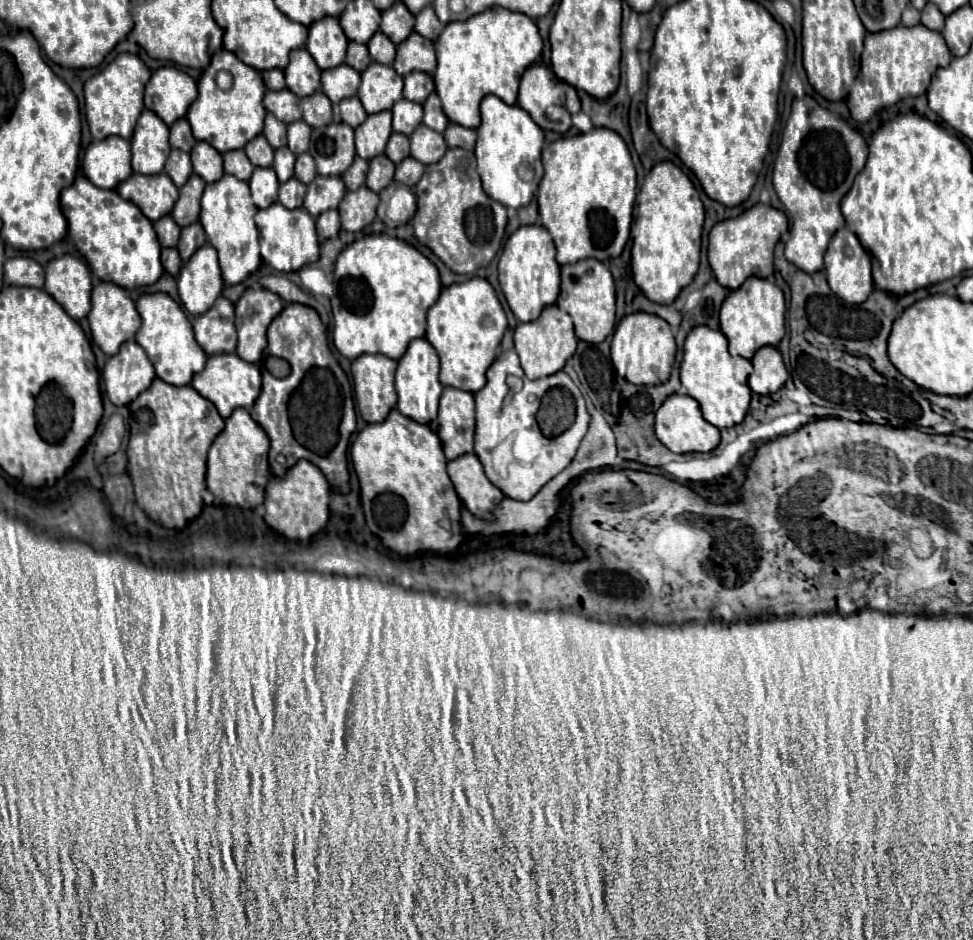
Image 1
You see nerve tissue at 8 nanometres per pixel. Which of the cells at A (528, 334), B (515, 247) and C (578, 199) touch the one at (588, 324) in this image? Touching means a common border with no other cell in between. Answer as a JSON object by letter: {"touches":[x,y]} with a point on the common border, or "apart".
{"A":{"touches":[570,318]},"B":{"touches":[560,284]},"C":{"touches":[586,258]}}

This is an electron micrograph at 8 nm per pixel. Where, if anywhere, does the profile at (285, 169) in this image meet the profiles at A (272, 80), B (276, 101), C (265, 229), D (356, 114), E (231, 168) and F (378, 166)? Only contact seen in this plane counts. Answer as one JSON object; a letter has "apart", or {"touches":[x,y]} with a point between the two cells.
{"A":"apart","B":"apart","C":"apart","D":"apart","E":"apart","F":"apart"}

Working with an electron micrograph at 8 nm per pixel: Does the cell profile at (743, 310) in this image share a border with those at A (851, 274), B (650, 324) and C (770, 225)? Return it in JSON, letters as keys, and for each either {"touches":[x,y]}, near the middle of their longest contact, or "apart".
{"A":"apart","B":"apart","C":{"touches":[749,278]}}

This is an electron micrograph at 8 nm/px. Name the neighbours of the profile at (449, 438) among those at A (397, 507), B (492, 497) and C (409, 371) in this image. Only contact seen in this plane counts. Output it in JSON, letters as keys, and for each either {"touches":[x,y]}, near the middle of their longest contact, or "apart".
{"A":{"touches":[440,442]},"B":{"touches":[460,455]},"C":{"touches":[438,405]}}

